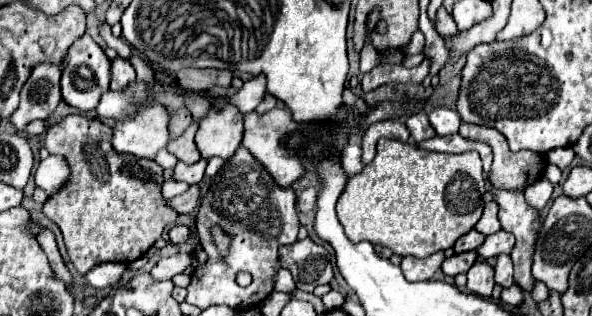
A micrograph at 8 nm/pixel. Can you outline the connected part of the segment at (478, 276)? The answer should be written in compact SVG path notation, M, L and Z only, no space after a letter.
M475 262L471 266L471 270L467 272L467 288L469 292L483 296L483 298L491 298L495 286L495 270L493 266L489 266L487 262Z

